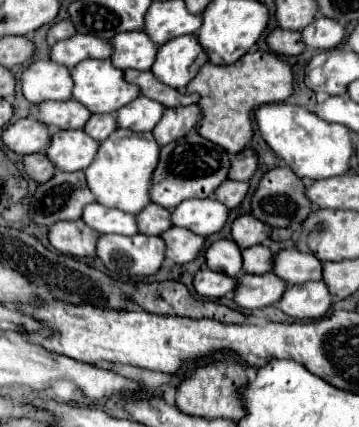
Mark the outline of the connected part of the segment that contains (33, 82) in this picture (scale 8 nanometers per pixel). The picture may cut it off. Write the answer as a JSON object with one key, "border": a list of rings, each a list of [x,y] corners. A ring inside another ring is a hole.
{"border":[[[36,60],[22,72],[22,94],[28,102],[72,98],[70,70],[50,60]]]}

